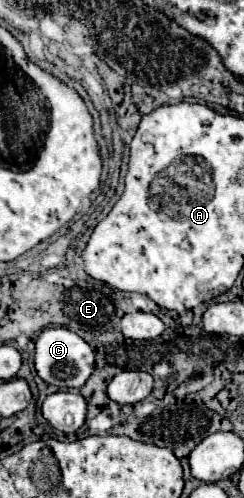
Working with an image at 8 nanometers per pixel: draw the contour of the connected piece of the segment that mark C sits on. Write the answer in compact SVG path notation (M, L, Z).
M46 328L36 340L36 372L38 376L58 388L80 388L96 368L96 354L86 340L68 328Z

